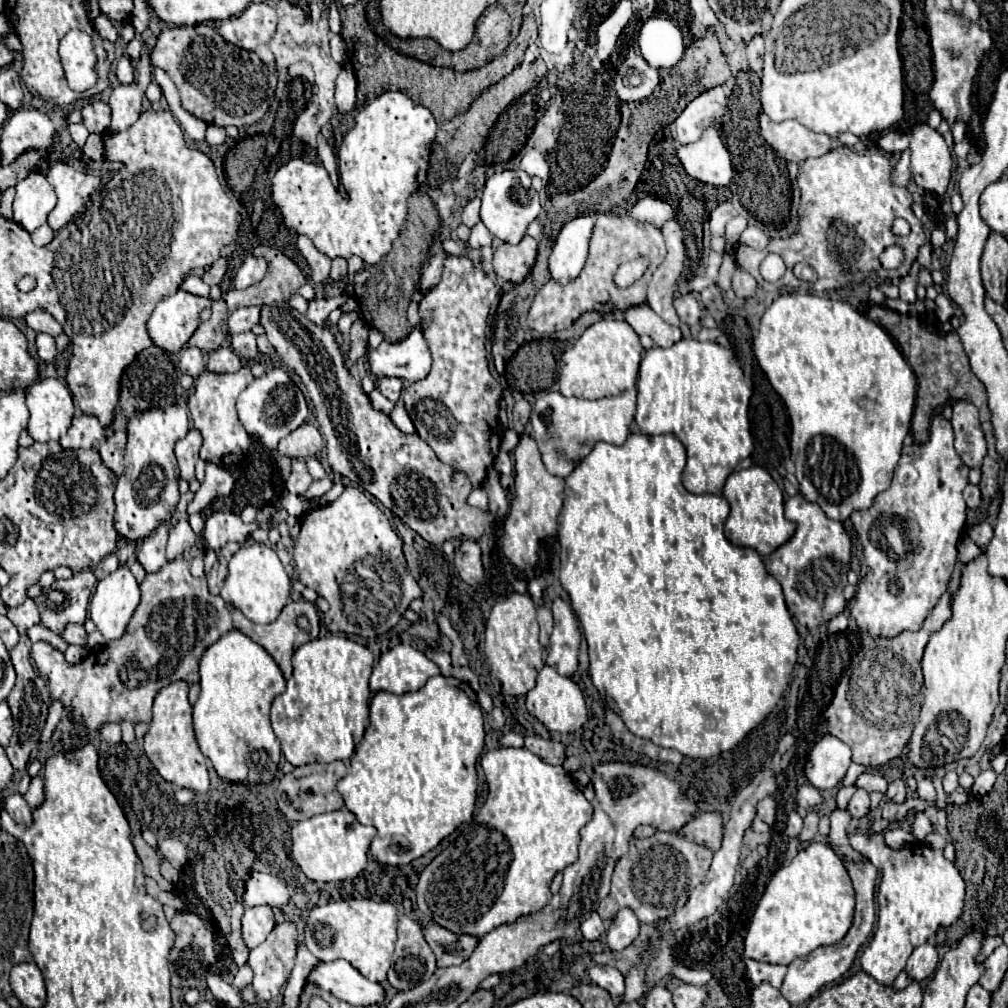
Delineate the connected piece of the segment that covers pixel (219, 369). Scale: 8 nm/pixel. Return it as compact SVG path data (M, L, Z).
M220 347L210 353L208 369L212 373L236 373L240 367L242 367L242 363L230 347Z

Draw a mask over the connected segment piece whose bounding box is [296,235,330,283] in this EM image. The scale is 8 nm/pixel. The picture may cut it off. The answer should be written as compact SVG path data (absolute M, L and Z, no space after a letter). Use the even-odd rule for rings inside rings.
M298 235L298 241L296 241L300 253L304 255L304 259L308 261L310 269L312 269L312 281L314 283L322 283L328 273L330 273L330 257L328 255L322 255L314 243L310 243L310 239L306 239L306 235Z

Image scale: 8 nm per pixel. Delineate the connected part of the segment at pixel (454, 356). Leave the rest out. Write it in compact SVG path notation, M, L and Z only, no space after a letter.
M464 255L446 257L442 263L440 283L432 287L420 301L422 333L430 347L432 369L426 379L410 383L402 391L402 399L416 427L416 433L432 447L442 463L450 465L456 473L466 473L472 487L480 487L484 483L486 471L492 467L502 441L502 427L498 423L498 401L502 397L502 391L488 371L487 351L484 347L484 329L487 327L490 305L498 299L498 295L500 291L496 283L482 269L474 267L470 259L466 259Z

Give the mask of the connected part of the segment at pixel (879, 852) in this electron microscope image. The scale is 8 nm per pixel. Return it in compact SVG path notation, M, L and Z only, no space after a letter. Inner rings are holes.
M856 833L856 835L848 835L848 841L855 850L867 857L882 875L878 884L878 897L876 897L878 899L878 925L876 925L876 933L872 941L868 943L868 947L864 949L860 957L860 965L878 983L892 985L896 975L904 969L910 953L918 945L926 943L932 935L936 935L940 925L952 925L960 917L962 907L964 907L964 881L958 869L954 867L954 863L948 861L942 851L930 849L930 845L926 843L916 843L916 845L894 851L886 845L882 833L872 836Z

